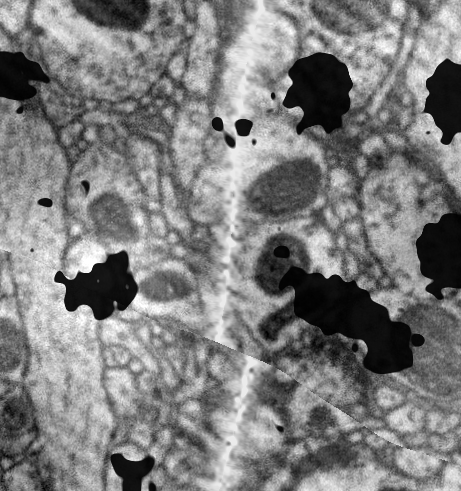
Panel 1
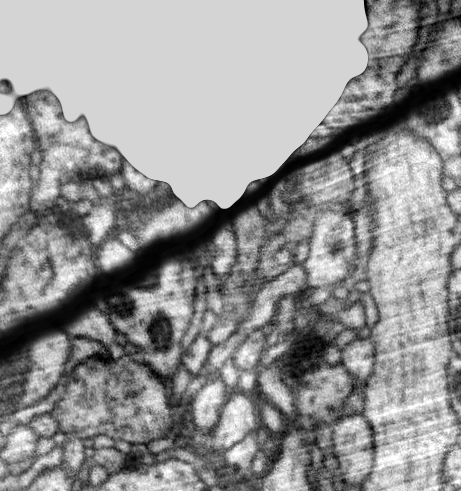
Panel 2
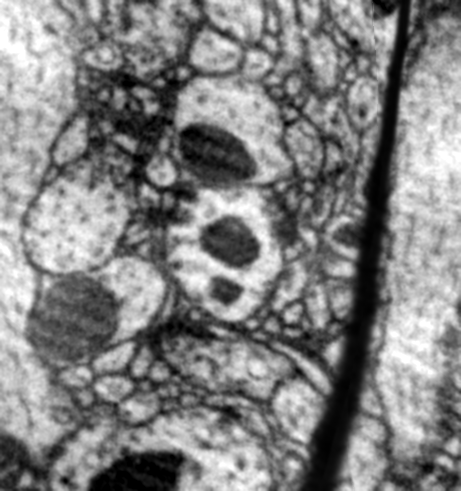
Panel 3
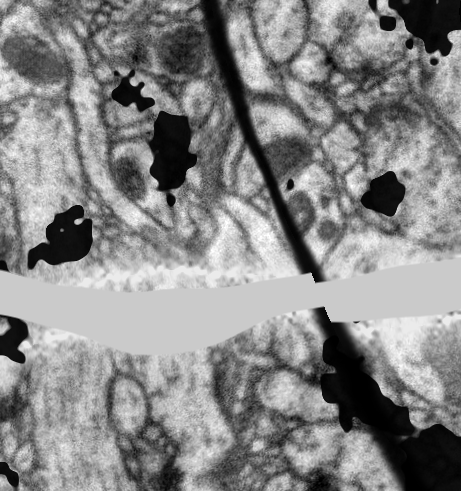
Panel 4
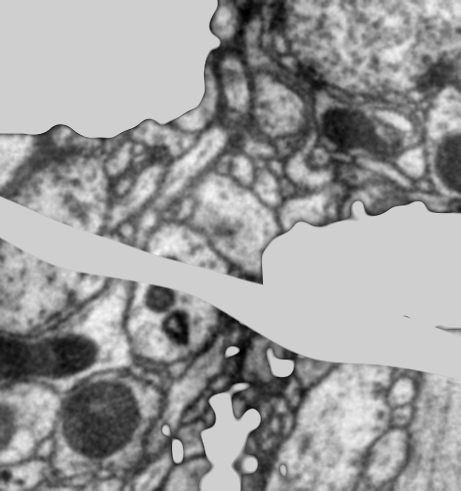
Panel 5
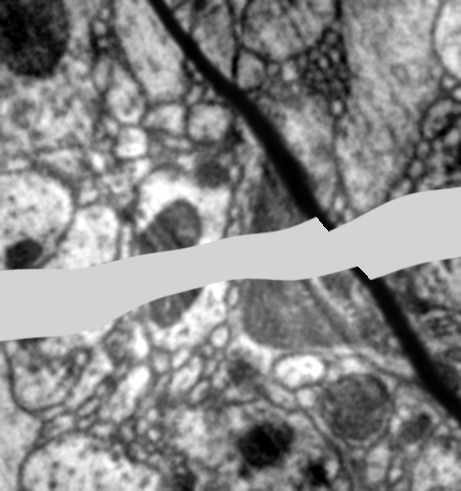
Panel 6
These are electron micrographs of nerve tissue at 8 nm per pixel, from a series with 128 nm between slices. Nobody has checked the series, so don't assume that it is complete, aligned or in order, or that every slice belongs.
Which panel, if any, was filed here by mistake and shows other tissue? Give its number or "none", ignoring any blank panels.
none

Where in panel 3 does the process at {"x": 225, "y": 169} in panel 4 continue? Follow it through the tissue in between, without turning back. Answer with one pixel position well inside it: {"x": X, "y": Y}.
{"x": 290, "y": 285}

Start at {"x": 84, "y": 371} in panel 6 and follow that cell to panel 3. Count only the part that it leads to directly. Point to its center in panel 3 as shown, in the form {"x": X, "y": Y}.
{"x": 109, "y": 389}

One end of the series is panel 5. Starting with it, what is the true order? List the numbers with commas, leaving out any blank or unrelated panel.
5, 4, 2, 1, 3, 6

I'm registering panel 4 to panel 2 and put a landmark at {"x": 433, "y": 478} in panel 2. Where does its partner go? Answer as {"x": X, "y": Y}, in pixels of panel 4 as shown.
{"x": 52, "y": 441}

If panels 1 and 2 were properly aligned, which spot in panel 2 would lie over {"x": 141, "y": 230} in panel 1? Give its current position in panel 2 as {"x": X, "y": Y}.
{"x": 289, "y": 227}

